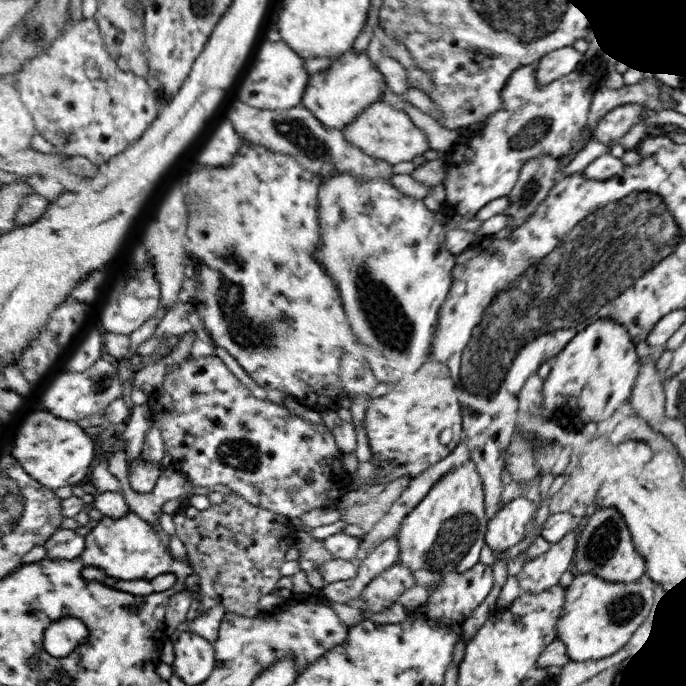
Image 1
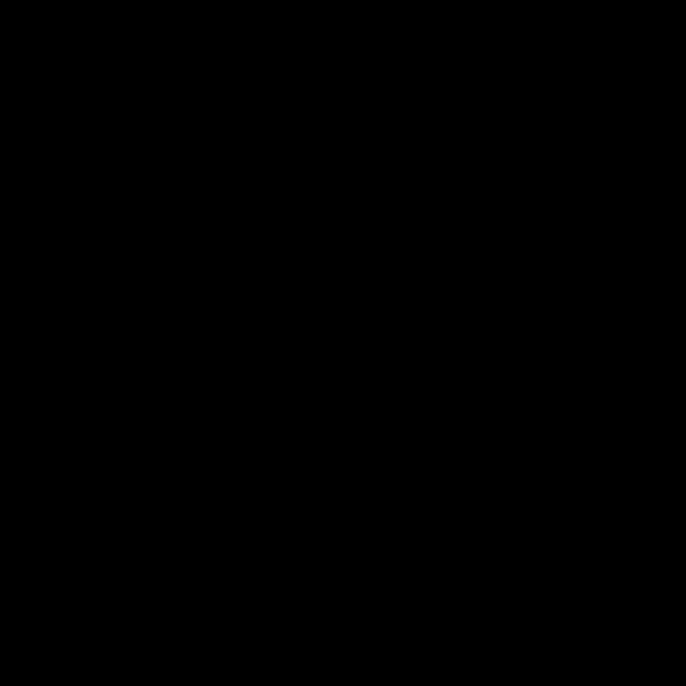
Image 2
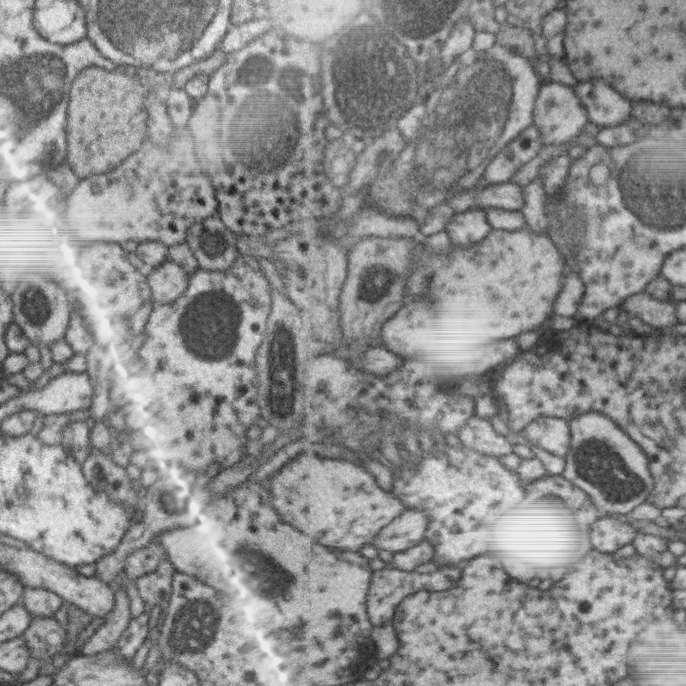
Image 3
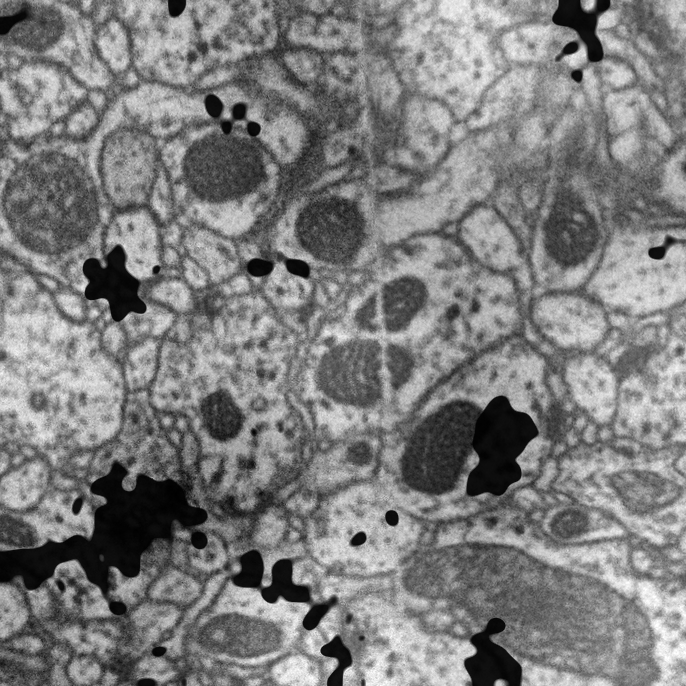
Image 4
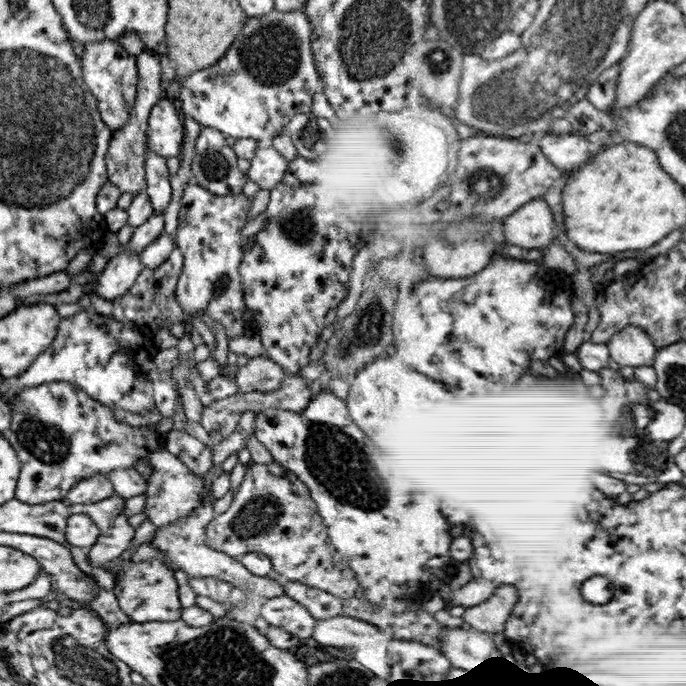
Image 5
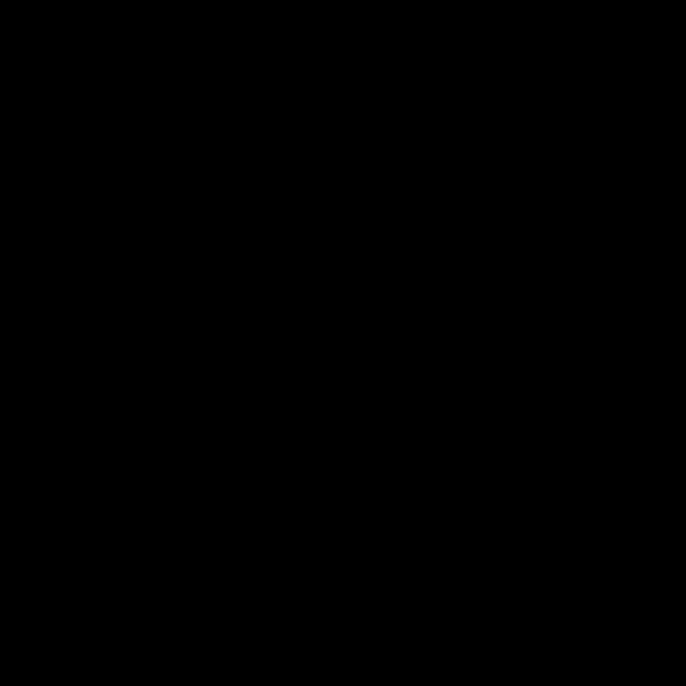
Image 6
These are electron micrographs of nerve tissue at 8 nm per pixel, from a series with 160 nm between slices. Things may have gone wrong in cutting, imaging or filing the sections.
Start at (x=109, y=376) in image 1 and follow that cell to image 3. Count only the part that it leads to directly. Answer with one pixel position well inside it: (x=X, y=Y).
(x=166, y=281)

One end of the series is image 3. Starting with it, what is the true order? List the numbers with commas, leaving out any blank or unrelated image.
3, 5, 4, 1

